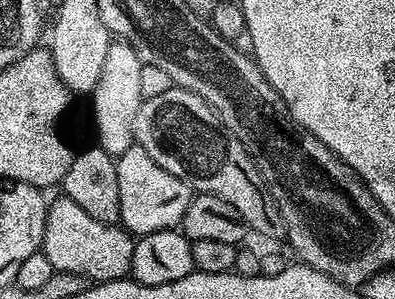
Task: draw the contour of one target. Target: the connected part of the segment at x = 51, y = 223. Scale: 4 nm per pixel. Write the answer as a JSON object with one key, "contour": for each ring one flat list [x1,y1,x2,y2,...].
{"contour":[[64,194,59,195,59,200,51,199,46,209,46,230,42,239,40,251,46,255,48,262,52,262,55,272,80,274,87,276,92,282,105,282,108,280,121,280,130,276,132,266,132,250,135,237,118,224,105,224,96,222,92,214,88,214,82,207,76,206]]}

